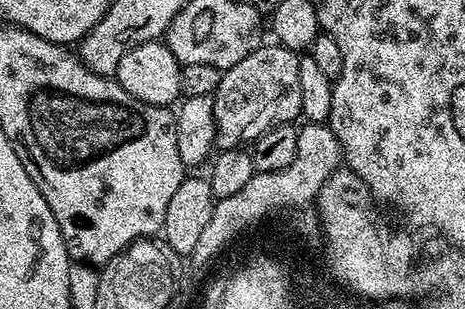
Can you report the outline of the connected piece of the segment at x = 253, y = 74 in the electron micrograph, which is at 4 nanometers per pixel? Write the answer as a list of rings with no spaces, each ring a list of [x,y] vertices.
[[[277,42],[263,43],[262,47],[252,50],[248,58],[236,62],[236,66],[223,71],[222,81],[212,99],[214,101],[214,143],[219,149],[250,146],[268,130],[281,124],[294,124],[302,116],[299,53],[288,50]]]

